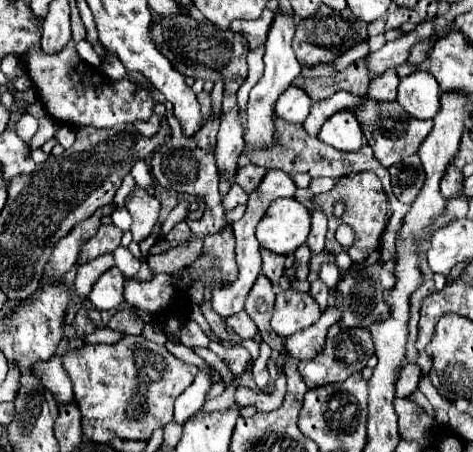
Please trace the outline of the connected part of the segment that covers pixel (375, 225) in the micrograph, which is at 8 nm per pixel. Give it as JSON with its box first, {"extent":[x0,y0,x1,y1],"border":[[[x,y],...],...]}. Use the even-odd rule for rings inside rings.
{"extent":[311,172,389,262],"border":[[[359,172],[355,176],[347,176],[347,178],[339,178],[337,184],[333,186],[333,190],[313,196],[311,198],[311,206],[319,206],[325,210],[325,214],[329,216],[329,232],[327,232],[327,240],[325,240],[325,250],[333,256],[337,256],[343,248],[339,246],[339,242],[335,240],[335,230],[341,224],[347,224],[353,228],[355,232],[355,244],[347,250],[347,254],[351,256],[353,262],[361,262],[365,260],[369,254],[373,254],[379,248],[381,242],[381,234],[385,230],[385,222],[387,222],[387,212],[389,212],[389,200],[387,194],[383,192],[383,186],[379,182],[379,178],[373,172]],[[335,202],[343,202],[345,204],[345,212],[343,216],[335,216],[333,214],[333,206]]]}

